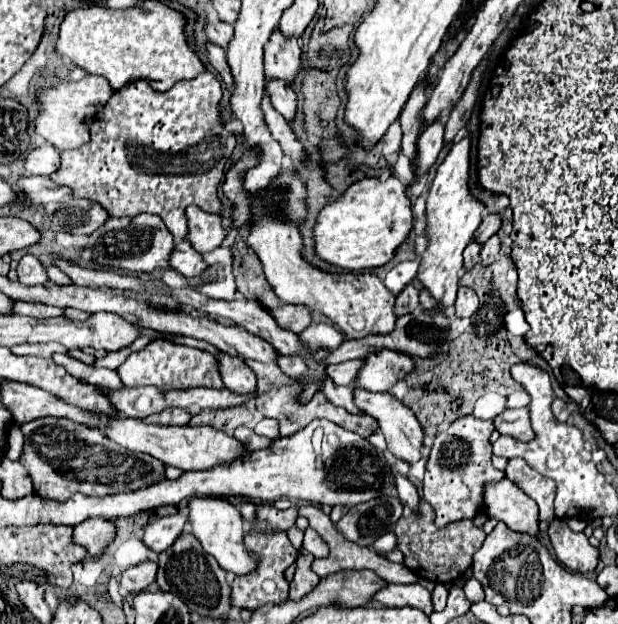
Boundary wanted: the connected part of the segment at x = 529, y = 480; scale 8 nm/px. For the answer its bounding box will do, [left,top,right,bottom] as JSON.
[505,459,555,521]

